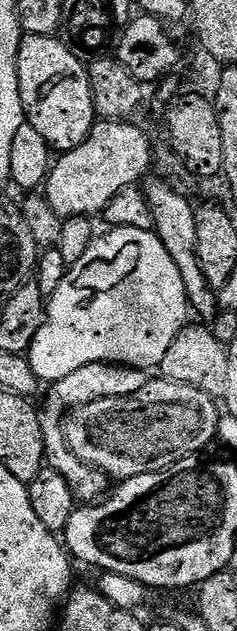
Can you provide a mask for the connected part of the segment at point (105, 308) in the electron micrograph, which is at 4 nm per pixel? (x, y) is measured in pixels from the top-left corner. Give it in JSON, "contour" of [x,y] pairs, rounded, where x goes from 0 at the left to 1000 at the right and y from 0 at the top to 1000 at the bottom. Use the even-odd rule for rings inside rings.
{"contour":[[[489,358],[447,368],[456,371],[439,377],[392,377],[367,403],[325,418],[295,422],[241,463],[207,468],[198,506],[173,526],[156,526],[122,556],[131,588],[169,607],[262,607],[249,605],[262,599],[295,601],[329,594],[359,577],[397,574],[464,574],[494,580],[561,580],[578,586],[633,588],[637,580],[667,582],[688,575],[696,558],[713,558],[713,545],[730,545],[793,509],[797,487],[781,450],[764,450],[764,431],[747,431],[730,406],[696,399],[696,387],[679,387],[667,374],[637,365],[527,358]]]}

